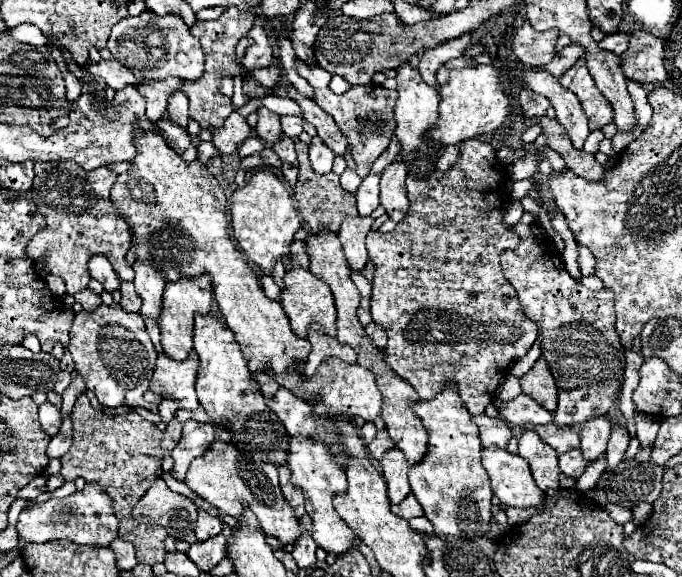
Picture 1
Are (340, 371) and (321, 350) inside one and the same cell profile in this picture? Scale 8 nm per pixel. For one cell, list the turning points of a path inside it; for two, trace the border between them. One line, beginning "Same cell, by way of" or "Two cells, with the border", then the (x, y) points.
Two cells, with the border (298, 369), (304, 378), (311, 378), (320, 367), (320, 364), (329, 359), (340, 359), (342, 362), (346, 362), (346, 364), (357, 363)

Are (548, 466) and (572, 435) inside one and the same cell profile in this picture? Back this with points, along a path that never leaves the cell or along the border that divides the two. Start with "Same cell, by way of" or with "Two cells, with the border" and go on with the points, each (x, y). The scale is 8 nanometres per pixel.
Two cells, with the border (522, 430), (528, 429), (537, 432), (538, 436), (548, 446), (557, 450), (559, 455)

